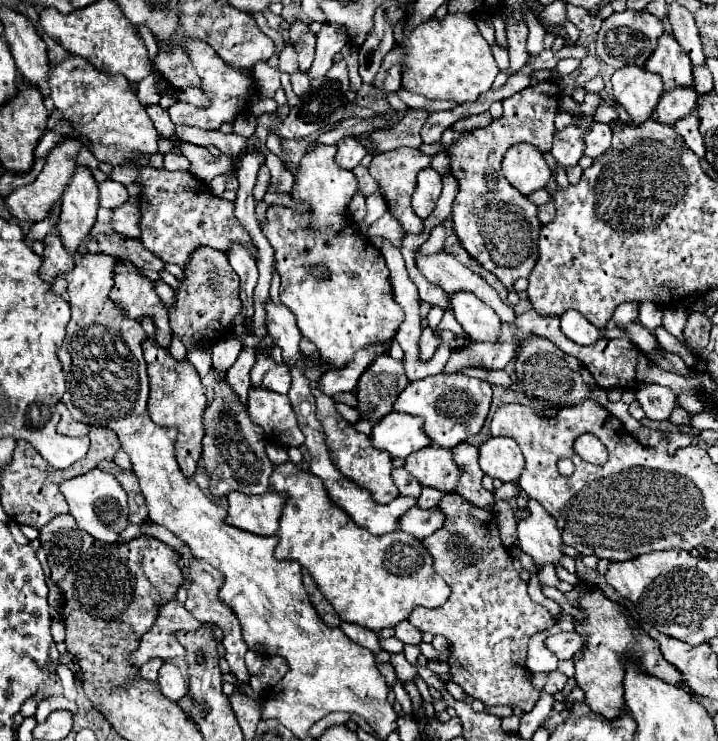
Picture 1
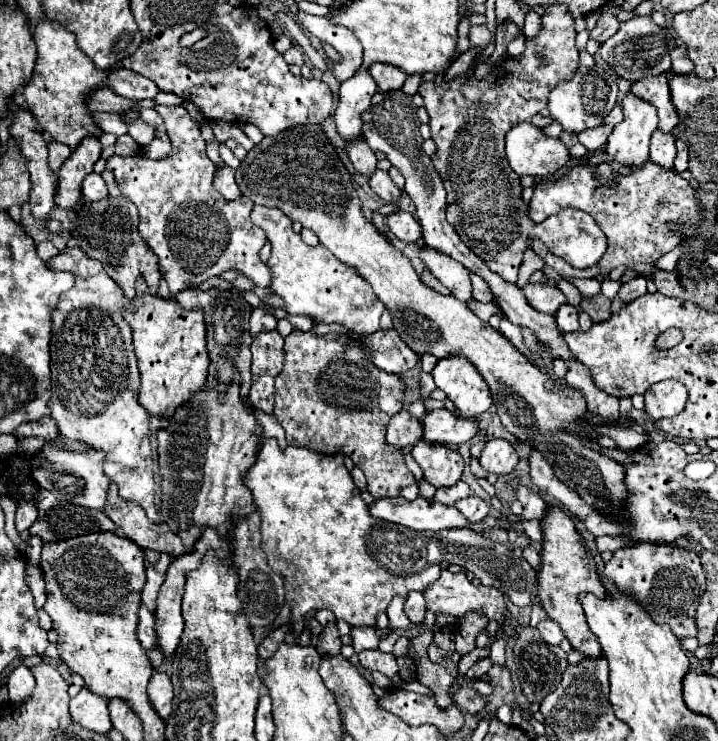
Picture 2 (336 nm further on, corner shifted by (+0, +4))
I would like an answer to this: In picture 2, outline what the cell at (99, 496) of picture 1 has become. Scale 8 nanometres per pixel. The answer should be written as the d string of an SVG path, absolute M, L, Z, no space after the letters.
M46 445L44 453L46 453L46 461L38 471L34 471L34 475L38 477L38 485L42 485L42 489L52 491L62 501L70 501L74 505L82 505L88 509L102 511L106 507L110 479L102 471L102 463L104 463L102 451L92 449L86 453L72 453L72 451L62 451L52 445Z

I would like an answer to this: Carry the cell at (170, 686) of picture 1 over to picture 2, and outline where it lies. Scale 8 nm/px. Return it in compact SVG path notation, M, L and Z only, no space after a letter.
M156 671L150 679L150 685L148 685L148 697L150 697L150 703L154 705L154 709L164 717L168 719L170 717L170 711L172 711L172 699L174 699L174 689L172 689L172 681L166 673L162 671Z

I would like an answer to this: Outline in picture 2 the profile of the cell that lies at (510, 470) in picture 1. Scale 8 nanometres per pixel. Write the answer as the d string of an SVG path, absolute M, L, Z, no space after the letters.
M490 439L480 455L480 465L494 475L508 475L516 463L518 453L506 439Z

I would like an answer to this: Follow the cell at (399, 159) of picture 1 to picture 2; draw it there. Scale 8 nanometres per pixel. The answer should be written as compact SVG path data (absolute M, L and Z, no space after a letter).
M376 169L374 175L370 177L370 187L374 189L374 193L378 193L386 203L398 203L402 191L394 185L394 181L390 179L390 175L386 171Z

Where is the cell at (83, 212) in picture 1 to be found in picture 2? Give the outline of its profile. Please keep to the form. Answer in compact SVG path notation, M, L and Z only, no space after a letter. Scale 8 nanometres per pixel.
M86 137L86 141L82 141L82 145L78 145L78 149L74 149L72 155L64 161L58 173L58 207L74 211L78 205L84 203L82 181L94 171L94 163L100 159L100 153L100 141L94 137Z

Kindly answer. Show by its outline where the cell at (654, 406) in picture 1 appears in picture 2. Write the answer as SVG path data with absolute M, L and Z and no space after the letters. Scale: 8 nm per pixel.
M662 381L662 383L654 383L646 393L646 413L658 421L664 417L674 417L678 415L688 399L686 387L678 381Z

